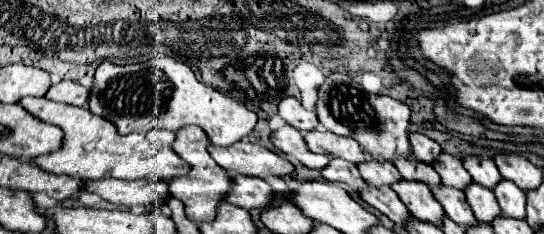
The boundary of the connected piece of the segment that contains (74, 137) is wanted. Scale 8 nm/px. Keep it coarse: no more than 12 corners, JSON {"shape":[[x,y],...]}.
{"shape":[[21,98],[63,130],[33,158],[77,180],[169,180],[189,172],[173,132],[121,136],[87,108]]}

